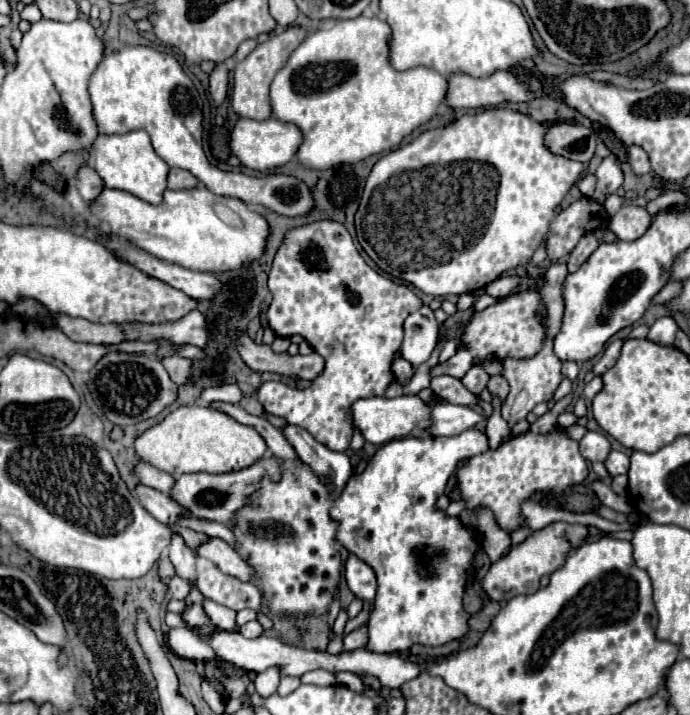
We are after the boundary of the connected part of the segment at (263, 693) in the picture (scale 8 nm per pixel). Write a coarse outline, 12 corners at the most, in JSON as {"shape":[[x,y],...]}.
{"shape":[[276,667],[254,677],[256,693],[262,699],[274,695],[280,683]]}

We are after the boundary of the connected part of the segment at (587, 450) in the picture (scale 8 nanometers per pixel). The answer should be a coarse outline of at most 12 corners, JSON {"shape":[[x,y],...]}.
{"shape":[[586,431],[580,453],[590,461],[604,461],[610,445],[606,435]]}

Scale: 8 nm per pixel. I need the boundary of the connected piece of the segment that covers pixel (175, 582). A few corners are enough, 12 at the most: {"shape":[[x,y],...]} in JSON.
{"shape":[[172,577],[168,593],[172,599],[184,599],[190,591],[190,583]]}

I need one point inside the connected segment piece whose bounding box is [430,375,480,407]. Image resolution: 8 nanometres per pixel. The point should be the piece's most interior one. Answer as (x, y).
(449, 388)

